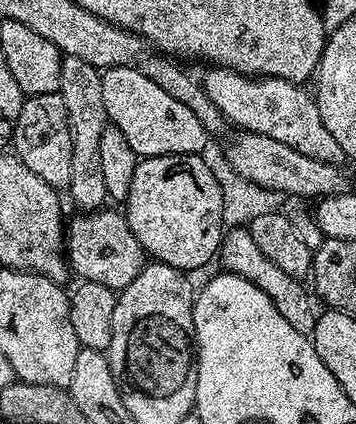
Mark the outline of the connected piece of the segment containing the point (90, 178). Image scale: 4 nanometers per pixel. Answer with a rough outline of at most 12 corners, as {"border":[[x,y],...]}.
{"border":[[61,61],[71,133],[67,194],[82,212],[106,206],[99,140],[107,125],[101,71]]}

